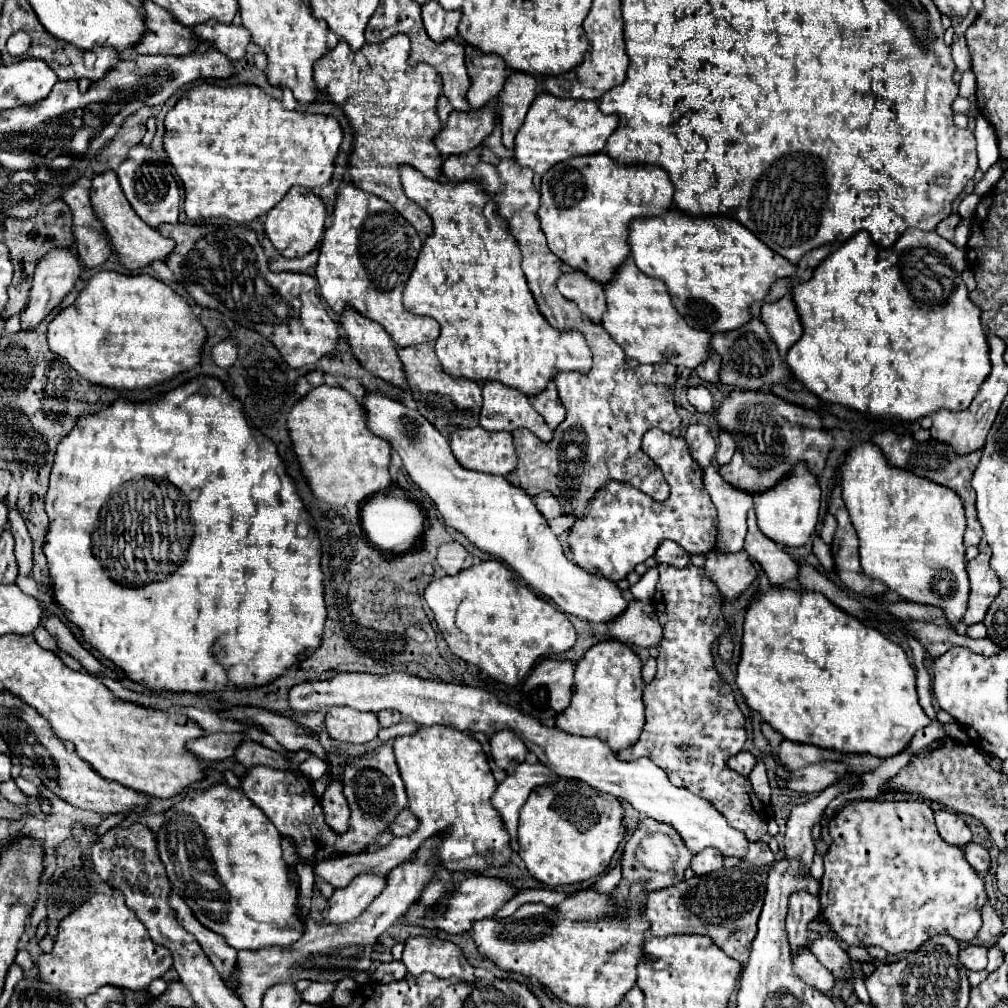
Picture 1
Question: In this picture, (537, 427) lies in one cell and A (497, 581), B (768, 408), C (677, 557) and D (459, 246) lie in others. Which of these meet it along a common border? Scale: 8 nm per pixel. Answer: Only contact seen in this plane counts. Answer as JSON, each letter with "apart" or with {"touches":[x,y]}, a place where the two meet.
{"A":"apart","B":"apart","C":"apart","D":{"touches":[508,386]}}

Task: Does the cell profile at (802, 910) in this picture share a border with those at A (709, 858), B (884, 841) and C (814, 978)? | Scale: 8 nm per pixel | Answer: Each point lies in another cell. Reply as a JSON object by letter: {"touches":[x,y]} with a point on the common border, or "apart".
{"A":"apart","B":{"touches":[819,903]},"C":{"touches":[800,951]}}

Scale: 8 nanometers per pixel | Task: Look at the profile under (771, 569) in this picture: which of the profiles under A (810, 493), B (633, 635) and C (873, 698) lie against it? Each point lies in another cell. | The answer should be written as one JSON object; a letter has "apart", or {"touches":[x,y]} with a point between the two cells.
{"A":{"touches":[764,533]},"B":"apart","C":{"touches":[773,585]}}

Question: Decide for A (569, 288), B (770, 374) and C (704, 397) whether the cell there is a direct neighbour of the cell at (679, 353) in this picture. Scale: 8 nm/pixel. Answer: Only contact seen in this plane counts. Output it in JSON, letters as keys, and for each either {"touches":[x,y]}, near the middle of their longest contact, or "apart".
{"A":{"touches":[605,304]},"B":{"touches":[710,342]},"C":"apart"}

